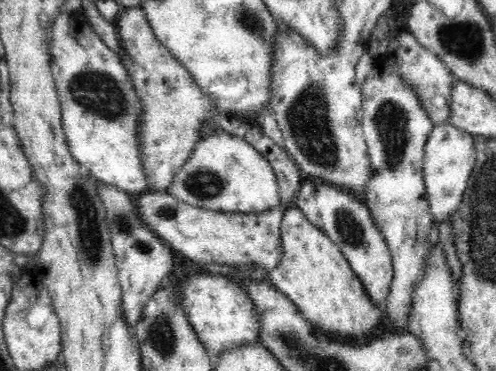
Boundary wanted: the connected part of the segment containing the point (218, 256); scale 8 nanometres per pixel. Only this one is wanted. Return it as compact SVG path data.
M148 192L140 194L138 201L134 200L138 215L142 222L150 228L160 239L171 247L173 251L180 252L184 257L196 261L201 266L205 263L218 263L218 265L245 265L253 266L256 270L270 272L282 259L282 236L280 236L280 223L286 213L282 205L270 208L260 213L226 213L220 210L191 206L176 199L167 192Z

